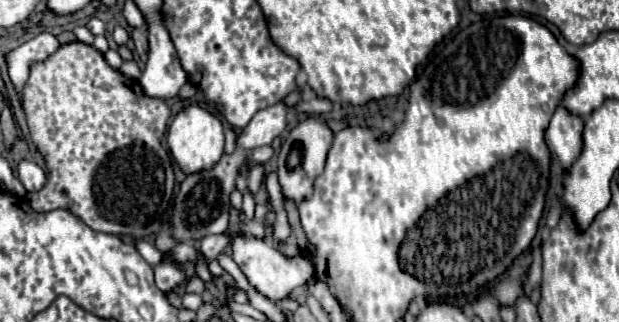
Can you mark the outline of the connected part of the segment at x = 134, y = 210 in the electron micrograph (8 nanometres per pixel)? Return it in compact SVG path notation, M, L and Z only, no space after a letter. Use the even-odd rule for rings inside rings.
M67 43L67 45L61 45L53 55L49 55L45 61L39 61L31 67L31 75L29 75L29 81L23 89L23 107L25 107L25 115L27 115L27 125L29 125L29 131L31 131L31 139L33 143L37 145L37 149L41 151L41 155L45 157L47 161L47 167L49 167L49 177L47 177L47 183L41 191L37 193L29 193L27 199L31 203L31 207L35 211L53 211L53 209L67 209L71 211L73 215L77 215L85 225L89 225L93 231L101 231L101 233L113 233L113 235L119 235L123 239L141 239L141 237L147 237L147 235L153 235L157 233L157 229L161 227L163 219L165 219L165 211L171 203L171 197L173 197L173 165L171 165L171 159L169 159L169 153L167 149L163 147L161 139L167 131L167 121L169 121L169 107L165 105L163 99L157 99L157 97L149 97L145 95L143 87L139 85L139 81L135 79L129 79L125 77L121 71L115 71L113 67L109 67L109 63L105 61L105 57L93 49L91 45L85 45L85 43Z

